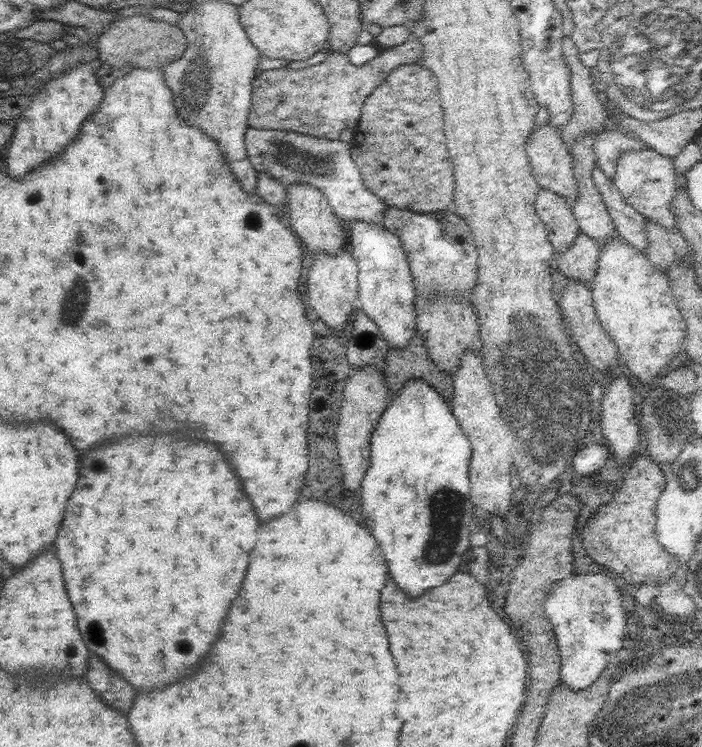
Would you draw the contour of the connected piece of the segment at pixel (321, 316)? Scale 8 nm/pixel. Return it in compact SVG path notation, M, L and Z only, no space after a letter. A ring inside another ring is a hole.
M346 246L346 250L340 255L326 255L318 253L313 256L308 272L308 300L310 307L320 322L324 322L324 328L332 331L347 330L351 326L350 317L353 315L359 300L357 261Z

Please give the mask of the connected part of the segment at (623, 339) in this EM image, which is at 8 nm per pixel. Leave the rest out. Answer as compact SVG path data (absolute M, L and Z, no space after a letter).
M615 235L609 238L604 247L601 247L600 257L596 269L596 277L591 287L593 301L607 335L617 346L623 362L644 386L652 384L658 377L658 372L664 369L680 351L683 350L686 329L685 319L676 302L669 285L669 276L654 267L647 253L632 247L622 236Z

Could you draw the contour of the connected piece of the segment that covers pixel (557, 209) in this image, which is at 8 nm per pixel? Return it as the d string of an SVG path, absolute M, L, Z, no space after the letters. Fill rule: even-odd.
M541 188L537 194L535 209L546 225L555 253L568 250L581 232L571 207L567 199L551 190Z

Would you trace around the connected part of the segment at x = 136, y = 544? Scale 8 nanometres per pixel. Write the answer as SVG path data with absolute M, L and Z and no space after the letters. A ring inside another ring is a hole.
M178 434L128 436L88 452L80 464L80 478L72 494L72 500L68 500L66 516L56 540L56 556L62 562L66 592L72 600L78 618L78 630L88 650L98 654L112 670L120 672L120 676L124 676L136 692L162 688L174 684L176 680L192 676L192 672L200 668L202 658L210 652L212 644L220 636L220 624L228 614L226 610L230 608L232 600L238 596L238 590L246 576L248 556L256 544L256 528L258 528L258 518L254 506L250 498L244 494L238 476L232 472L230 464L214 444L194 442L190 438L180 438Z

